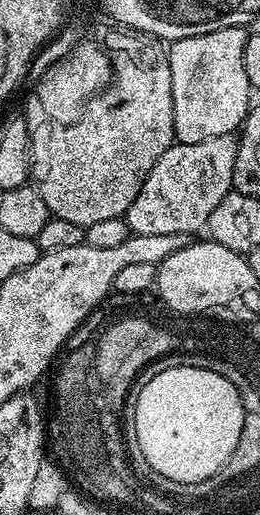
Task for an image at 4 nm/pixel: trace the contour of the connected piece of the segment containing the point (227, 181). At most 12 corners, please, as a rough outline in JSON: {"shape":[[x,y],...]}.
{"shape":[[235,134],[173,142],[122,216],[191,236],[233,190]]}

